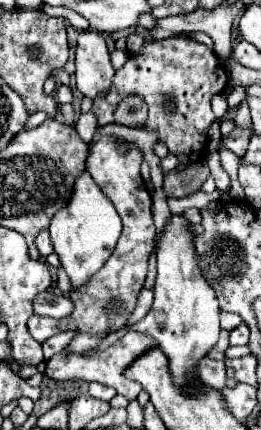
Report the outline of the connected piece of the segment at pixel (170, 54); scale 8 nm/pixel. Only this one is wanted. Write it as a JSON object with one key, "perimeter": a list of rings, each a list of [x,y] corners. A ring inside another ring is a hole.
{"perimeter":[[[174,37],[166,41],[144,43],[140,51],[130,53],[126,65],[116,71],[114,87],[102,99],[94,99],[92,113],[98,119],[98,127],[114,123],[114,111],[118,103],[128,95],[140,95],[148,105],[148,117],[144,121],[144,129],[156,131],[158,143],[164,143],[170,153],[178,157],[178,169],[188,169],[196,165],[206,155],[208,145],[208,127],[216,121],[210,99],[216,93],[222,93],[228,85],[226,69],[218,63],[212,49],[206,45],[188,39]],[[164,97],[174,97],[176,113],[164,113]]]}

